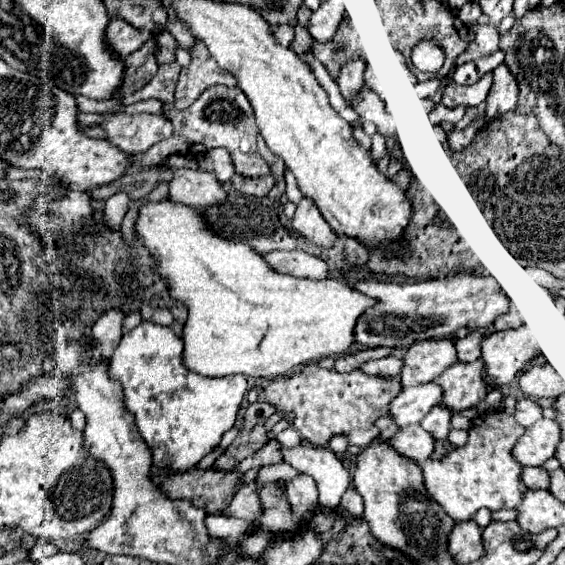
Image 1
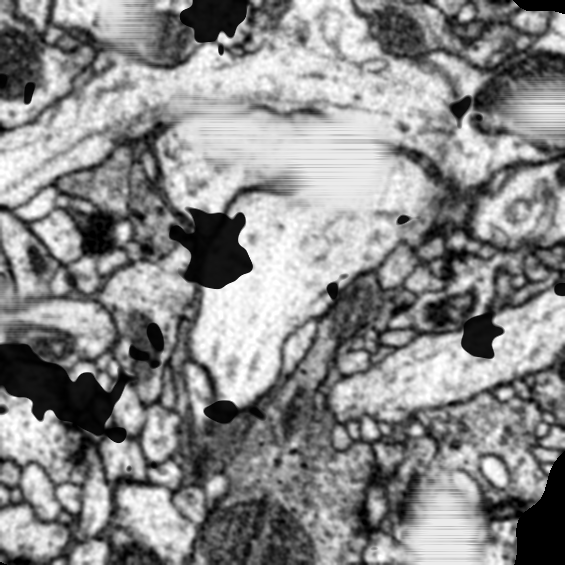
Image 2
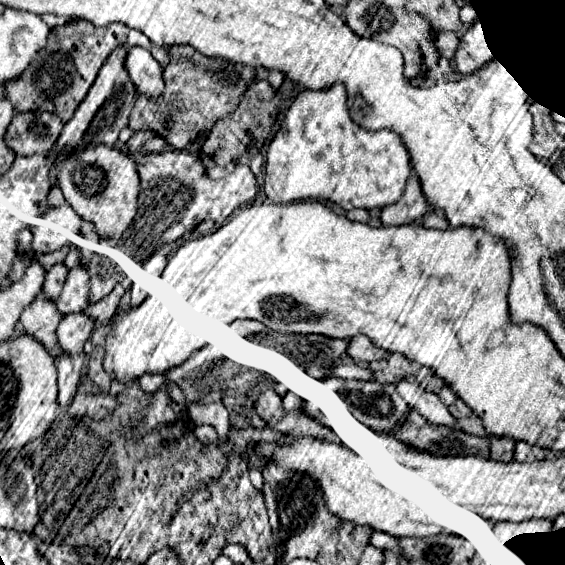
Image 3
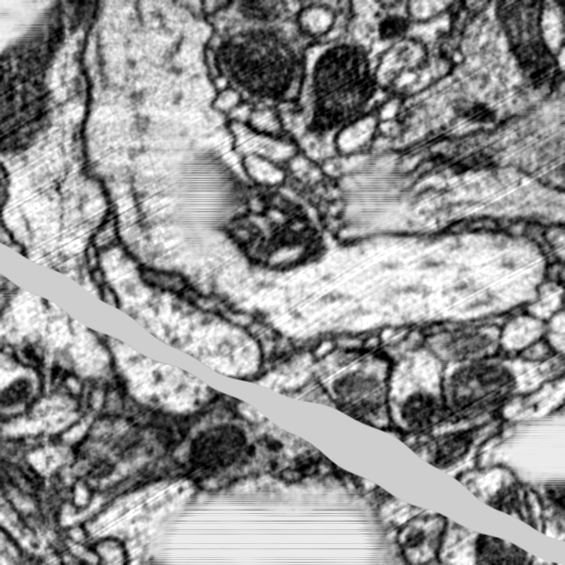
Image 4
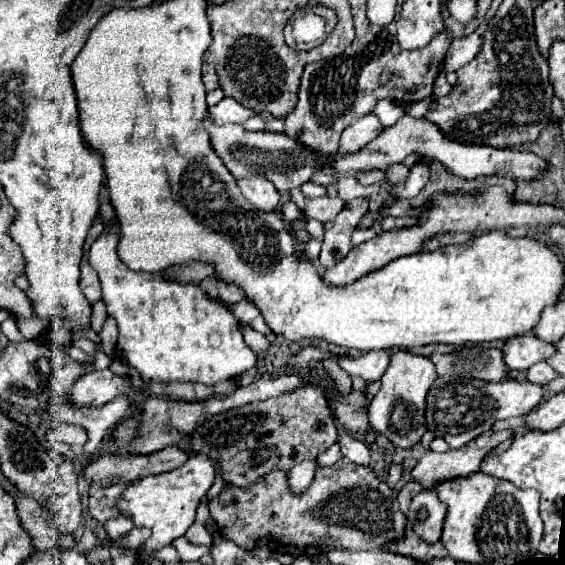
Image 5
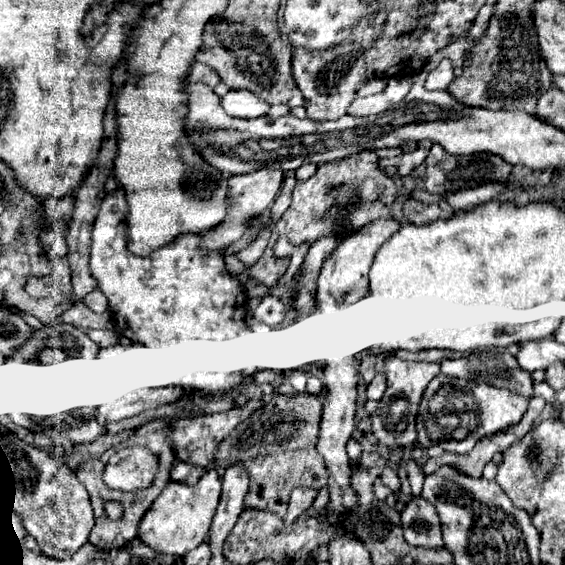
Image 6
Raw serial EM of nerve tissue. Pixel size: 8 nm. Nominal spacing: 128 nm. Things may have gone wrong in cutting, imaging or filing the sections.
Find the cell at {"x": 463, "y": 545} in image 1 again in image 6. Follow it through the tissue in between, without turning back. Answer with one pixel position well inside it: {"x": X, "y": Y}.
{"x": 421, "y": 523}

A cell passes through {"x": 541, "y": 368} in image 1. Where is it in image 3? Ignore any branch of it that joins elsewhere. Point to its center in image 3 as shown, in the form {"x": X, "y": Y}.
{"x": 3, "y": 308}

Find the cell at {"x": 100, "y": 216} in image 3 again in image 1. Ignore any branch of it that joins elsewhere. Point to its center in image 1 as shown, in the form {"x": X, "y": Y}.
{"x": 403, "y": 516}

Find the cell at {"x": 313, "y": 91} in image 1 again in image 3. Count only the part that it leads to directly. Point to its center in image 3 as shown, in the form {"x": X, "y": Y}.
{"x": 364, "y": 491}

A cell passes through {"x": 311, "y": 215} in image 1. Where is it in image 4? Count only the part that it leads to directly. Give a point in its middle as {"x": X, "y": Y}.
{"x": 354, "y": 138}

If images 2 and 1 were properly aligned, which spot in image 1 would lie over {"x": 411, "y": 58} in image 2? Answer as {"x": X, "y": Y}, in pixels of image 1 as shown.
{"x": 20, "y": 242}

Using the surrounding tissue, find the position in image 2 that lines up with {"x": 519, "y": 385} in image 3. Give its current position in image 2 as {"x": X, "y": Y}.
{"x": 528, "y": 211}

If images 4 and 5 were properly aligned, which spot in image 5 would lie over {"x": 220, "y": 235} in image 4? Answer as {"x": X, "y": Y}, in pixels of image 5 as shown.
{"x": 215, "y": 245}

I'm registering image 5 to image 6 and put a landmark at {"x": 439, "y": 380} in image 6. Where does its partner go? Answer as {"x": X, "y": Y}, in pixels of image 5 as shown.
{"x": 438, "y": 371}

